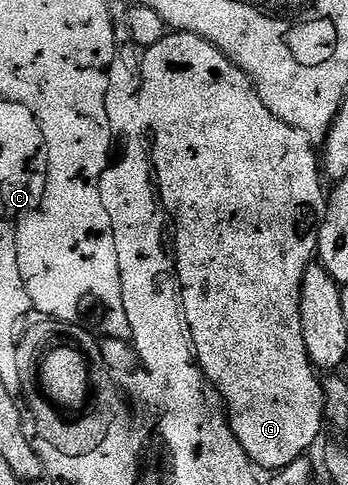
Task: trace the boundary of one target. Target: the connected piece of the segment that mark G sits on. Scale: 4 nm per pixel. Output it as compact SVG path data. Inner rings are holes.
M171 31L160 42L156 42L156 46L141 53L138 110L141 123L148 129L148 151L152 172L156 177L156 188L160 193L160 204L169 223L170 220L174 223L172 259L182 293L182 314L198 365L207 381L221 396L223 405L228 409L230 428L236 434L240 446L244 446L251 462L259 469L286 468L309 453L306 451L317 442L326 418L322 380L314 363L308 358L308 350L304 346L304 330L300 326L300 290L304 282L304 270L315 263L318 225L324 216L324 176L320 171L319 153L303 132L288 126L288 122L280 122L280 118L276 118L276 114L272 114L272 110L264 106L252 82L215 44L191 32Z

